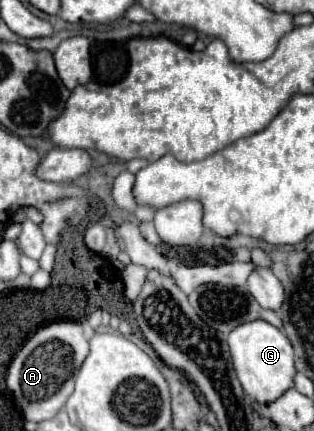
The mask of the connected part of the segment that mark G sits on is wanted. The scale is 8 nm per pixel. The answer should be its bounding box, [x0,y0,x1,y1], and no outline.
[228,320,296,404]

